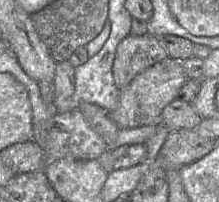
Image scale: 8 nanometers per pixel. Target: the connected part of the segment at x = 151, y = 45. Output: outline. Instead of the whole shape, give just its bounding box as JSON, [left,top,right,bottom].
[112,34,168,89]

